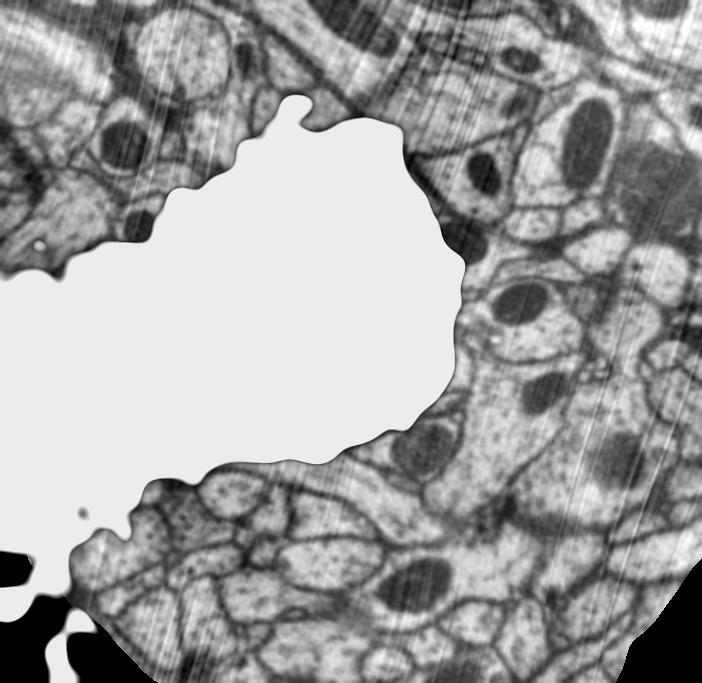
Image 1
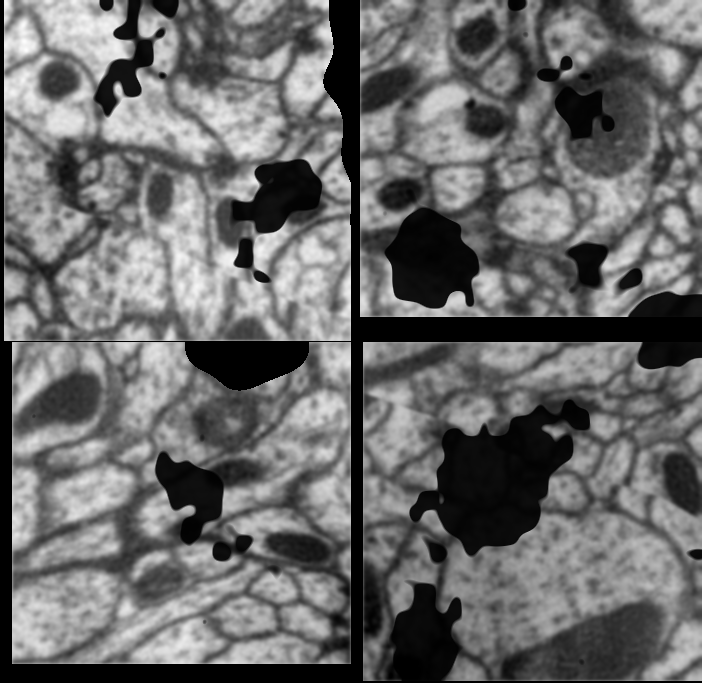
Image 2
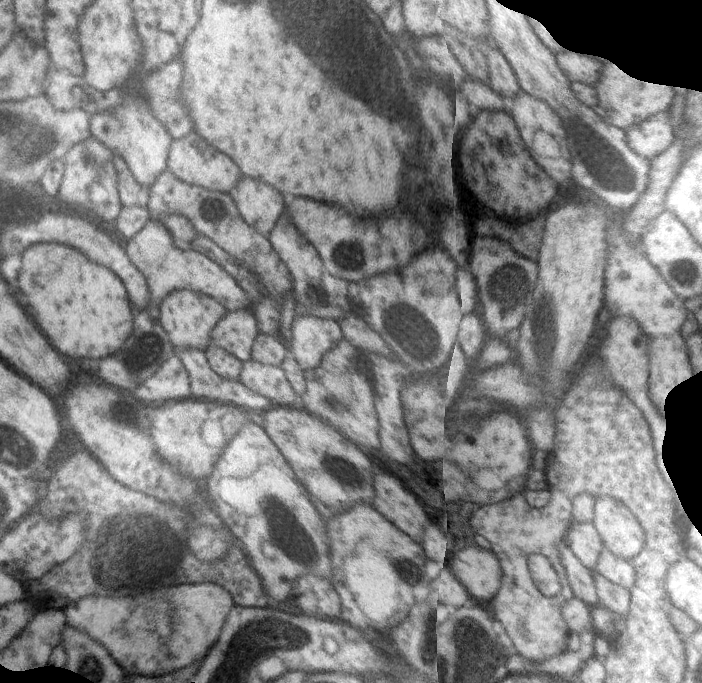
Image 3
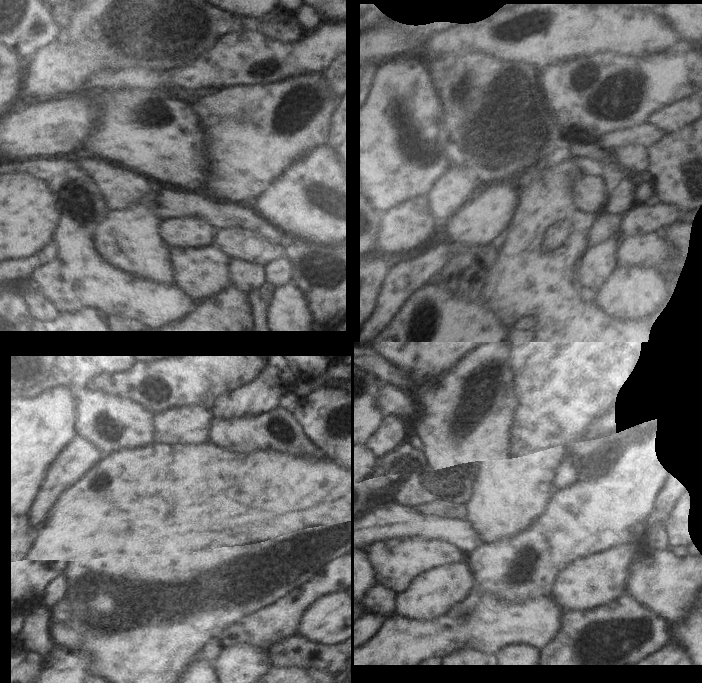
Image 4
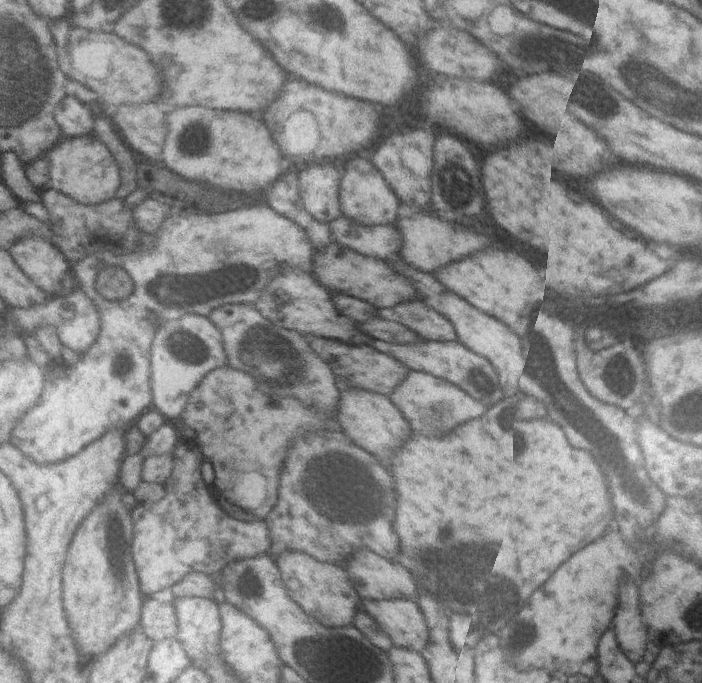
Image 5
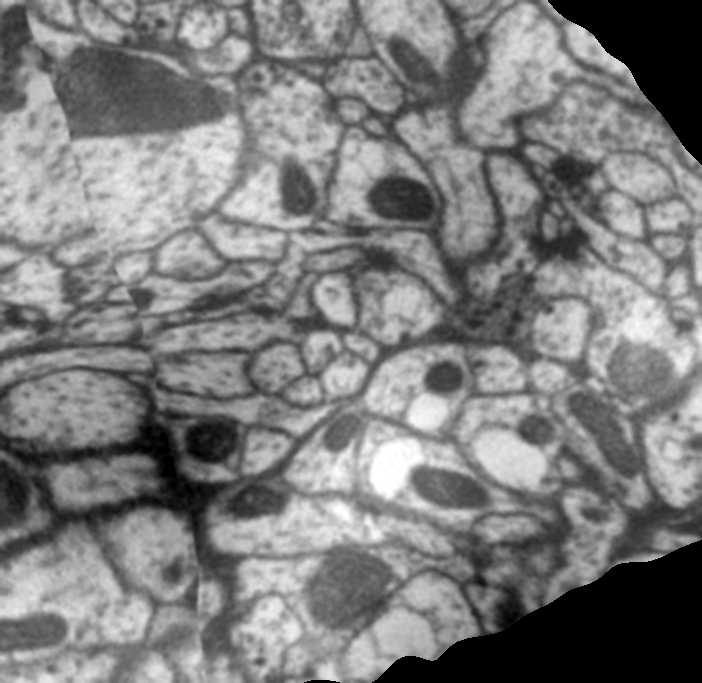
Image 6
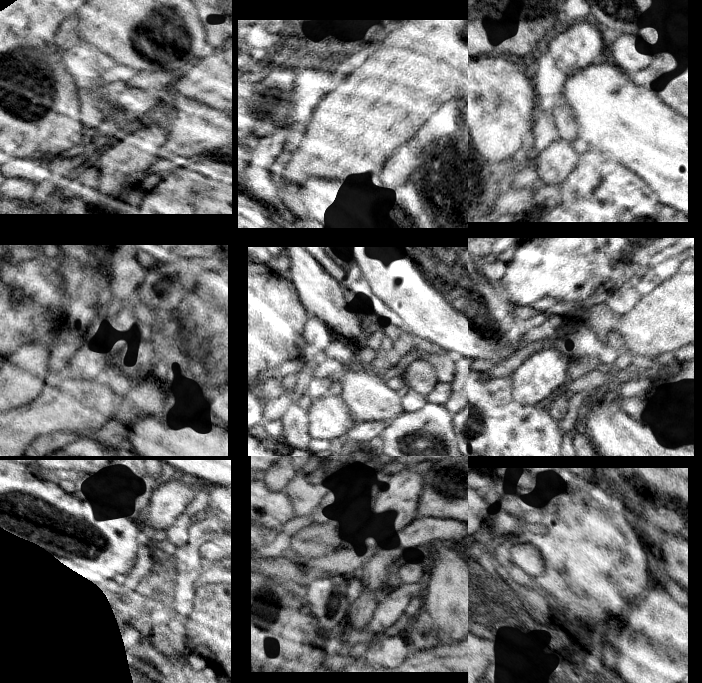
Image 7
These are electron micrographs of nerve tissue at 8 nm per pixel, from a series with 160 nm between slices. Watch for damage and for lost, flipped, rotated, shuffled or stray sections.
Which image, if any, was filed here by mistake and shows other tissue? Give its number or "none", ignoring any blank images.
7

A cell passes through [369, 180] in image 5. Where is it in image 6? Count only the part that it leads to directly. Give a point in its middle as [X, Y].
[307, 389]

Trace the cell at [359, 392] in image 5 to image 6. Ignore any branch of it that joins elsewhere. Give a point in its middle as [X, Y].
[241, 241]

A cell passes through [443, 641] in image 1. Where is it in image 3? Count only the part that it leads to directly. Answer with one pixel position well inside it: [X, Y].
[607, 166]

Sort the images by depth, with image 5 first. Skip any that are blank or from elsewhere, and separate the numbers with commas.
5, 2, 6, 3, 4, 1

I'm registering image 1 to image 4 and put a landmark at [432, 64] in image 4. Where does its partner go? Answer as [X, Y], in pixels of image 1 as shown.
[645, 113]

